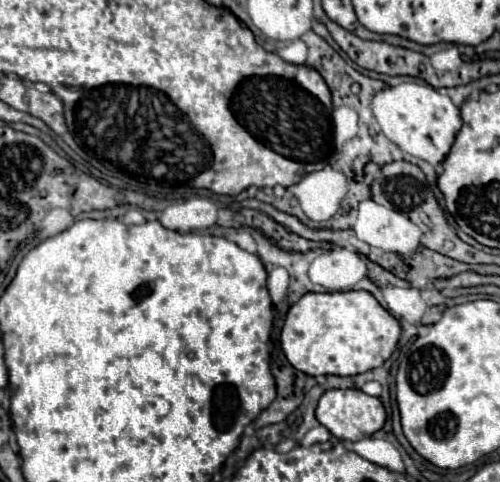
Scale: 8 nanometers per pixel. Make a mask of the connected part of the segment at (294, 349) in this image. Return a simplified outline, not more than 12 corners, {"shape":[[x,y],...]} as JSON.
{"shape":[[369,292],[305,294],[281,348],[309,376],[355,376],[401,324]]}

